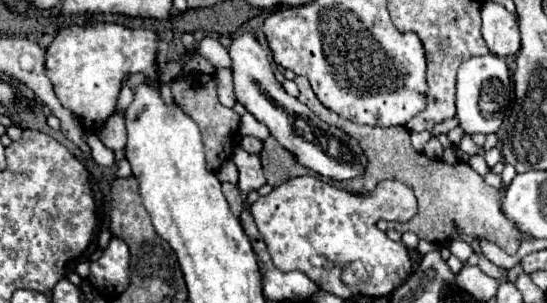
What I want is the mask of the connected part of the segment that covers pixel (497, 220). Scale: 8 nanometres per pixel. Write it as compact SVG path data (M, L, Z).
M296 76L294 82L300 90L298 100L302 104L306 104L318 118L322 118L324 122L340 128L344 134L354 138L360 144L362 152L366 154L368 164L366 164L364 172L360 176L356 176L356 180L354 180L356 190L364 192L364 190L370 190L372 186L376 186L380 180L394 178L394 180L400 180L402 184L410 186L414 192L418 192L418 216L414 216L406 224L384 222L384 224L380 224L382 230L396 228L400 234L414 232L420 240L426 240L432 244L444 244L446 240L452 240L454 230L458 230L476 242L488 240L488 242L498 244L506 254L510 254L510 256L516 254L522 234L518 232L518 228L514 228L514 224L510 224L510 220L506 220L506 216L502 216L498 190L488 186L470 164L466 164L466 162L446 164L444 160L434 160L434 158L428 158L424 152L414 150L410 144L410 132L404 126L372 128L372 126L362 126L362 124L350 122L350 120L338 116L336 112L328 110L326 106L322 106L322 102L316 98L316 94L310 88L310 82L304 76Z

